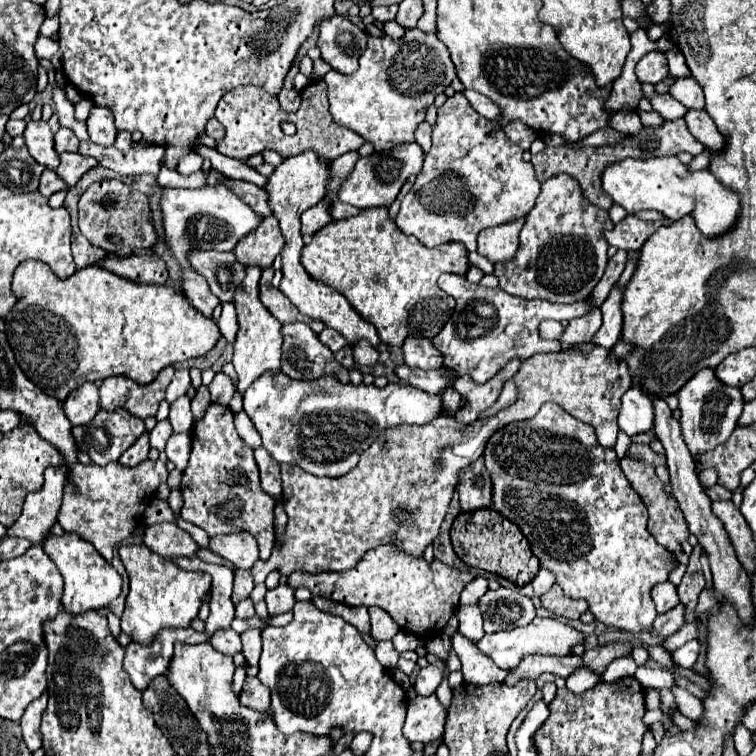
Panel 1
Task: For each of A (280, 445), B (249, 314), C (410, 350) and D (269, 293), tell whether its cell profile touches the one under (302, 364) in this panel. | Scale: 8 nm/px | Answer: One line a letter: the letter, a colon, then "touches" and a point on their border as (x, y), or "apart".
A: touches (315, 380)
B: touches (281, 347)
C: apart
D: touches (295, 321)

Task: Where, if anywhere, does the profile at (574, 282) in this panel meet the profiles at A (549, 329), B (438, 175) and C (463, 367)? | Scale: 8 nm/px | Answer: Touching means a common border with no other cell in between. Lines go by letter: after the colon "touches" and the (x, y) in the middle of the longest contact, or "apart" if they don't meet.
A: apart
B: touches (534, 201)
C: touches (539, 298)

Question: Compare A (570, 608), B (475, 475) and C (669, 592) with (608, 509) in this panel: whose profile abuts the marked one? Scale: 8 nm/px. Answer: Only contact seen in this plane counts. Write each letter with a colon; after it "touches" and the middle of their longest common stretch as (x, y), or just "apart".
A: touches (570, 597)
B: touches (491, 480)
C: touches (652, 597)

